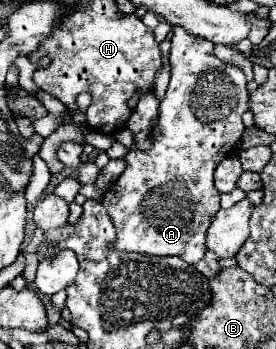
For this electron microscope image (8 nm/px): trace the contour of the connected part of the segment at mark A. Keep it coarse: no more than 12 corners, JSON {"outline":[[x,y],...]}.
{"outline":[[173,28],[153,146],[101,200],[115,250],[207,252],[247,80]]}

